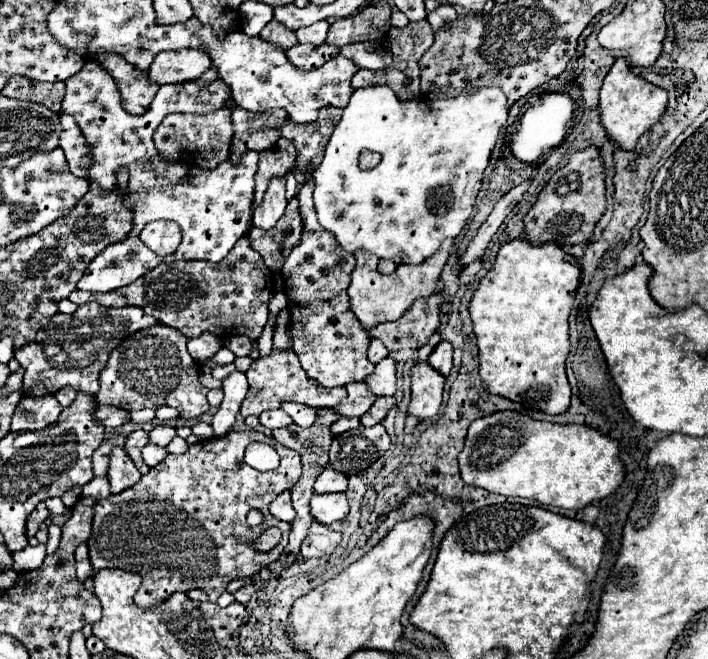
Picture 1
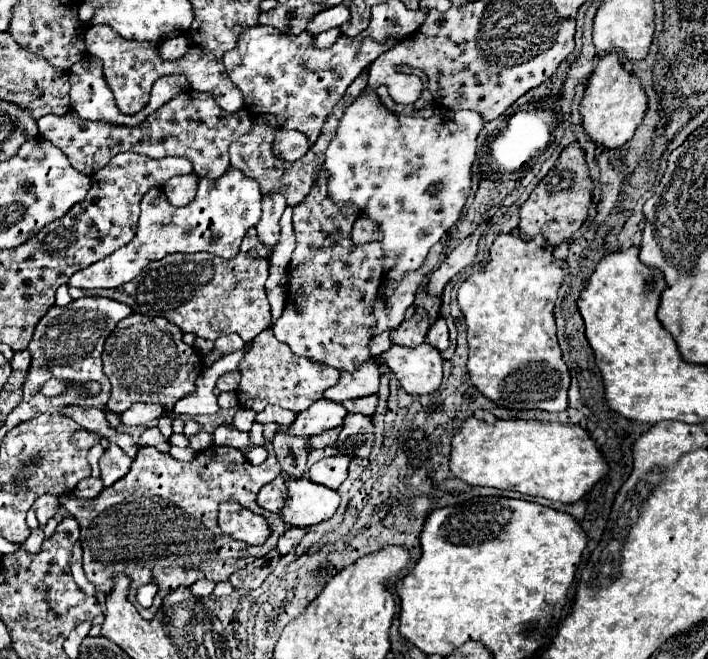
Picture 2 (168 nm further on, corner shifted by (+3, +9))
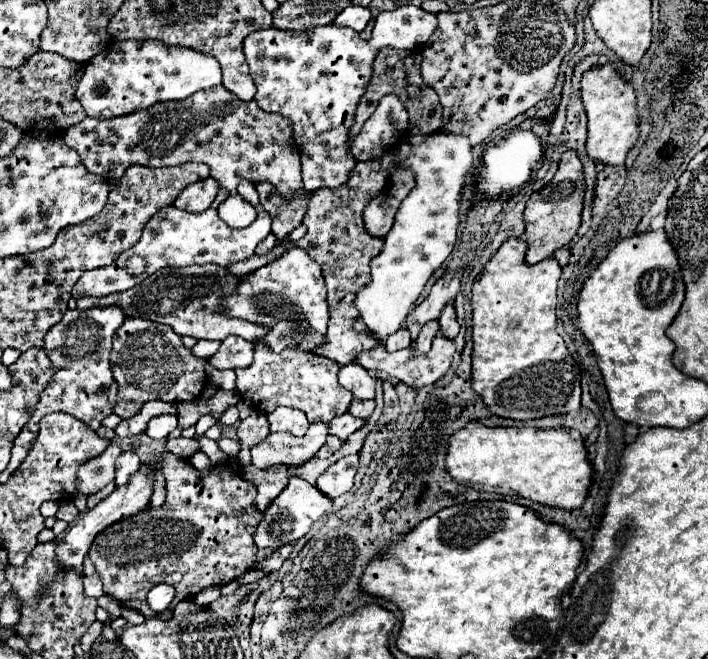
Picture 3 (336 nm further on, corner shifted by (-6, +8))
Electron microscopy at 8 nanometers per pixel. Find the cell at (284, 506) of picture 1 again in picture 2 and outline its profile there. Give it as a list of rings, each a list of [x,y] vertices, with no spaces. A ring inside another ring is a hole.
[[[279,475],[277,479],[273,479],[273,483],[267,483],[265,487],[261,487],[257,495],[257,505],[267,511],[279,513],[283,503],[285,503],[285,481],[283,481],[283,475]]]

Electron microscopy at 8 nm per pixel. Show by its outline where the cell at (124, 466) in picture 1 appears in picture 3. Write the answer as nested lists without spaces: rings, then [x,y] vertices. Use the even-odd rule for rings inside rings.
[[[122,452],[118,458],[116,458],[116,486],[122,486],[130,480],[130,476],[134,472],[138,472],[140,468],[140,458],[134,454],[134,452]]]

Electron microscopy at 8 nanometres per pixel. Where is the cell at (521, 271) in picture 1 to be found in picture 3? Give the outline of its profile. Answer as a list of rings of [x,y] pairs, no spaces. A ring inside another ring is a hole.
[[[508,238],[472,286],[472,388],[484,398],[492,414],[512,420],[566,414],[580,408],[580,368],[570,356],[562,336],[556,332],[556,290],[562,276],[562,266],[556,258],[546,258],[530,266],[524,256],[526,242],[522,238]]]

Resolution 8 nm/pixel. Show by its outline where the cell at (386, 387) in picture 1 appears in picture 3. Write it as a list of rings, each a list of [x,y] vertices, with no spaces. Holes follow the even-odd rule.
[[[348,364],[340,368],[338,381],[359,400],[374,398],[376,378],[360,364]]]

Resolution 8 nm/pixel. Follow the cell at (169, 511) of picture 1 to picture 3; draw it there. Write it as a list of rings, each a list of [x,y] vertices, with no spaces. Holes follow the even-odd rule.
[[[164,452],[160,456],[160,470],[166,476],[164,504],[160,508],[148,506],[102,530],[94,538],[88,556],[104,584],[104,594],[146,618],[160,616],[170,620],[180,600],[192,598],[208,586],[224,586],[236,580],[276,550],[258,550],[254,544],[254,530],[264,514],[254,506],[258,488],[242,478],[240,466],[222,462],[200,472],[188,460]],[[236,512],[244,514],[236,516]],[[160,582],[172,584],[176,596],[166,612],[154,614],[146,604],[146,592]]]

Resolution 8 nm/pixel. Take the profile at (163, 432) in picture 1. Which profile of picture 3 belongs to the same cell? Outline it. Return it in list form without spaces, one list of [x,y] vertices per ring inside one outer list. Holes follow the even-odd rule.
[[[162,414],[162,416],[156,416],[148,422],[148,428],[146,428],[146,434],[150,438],[166,438],[174,428],[178,426],[178,418],[174,414]]]

